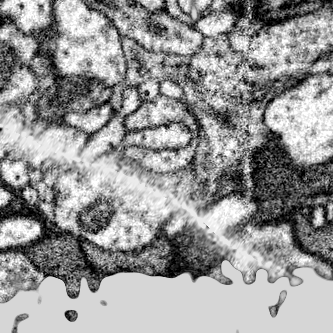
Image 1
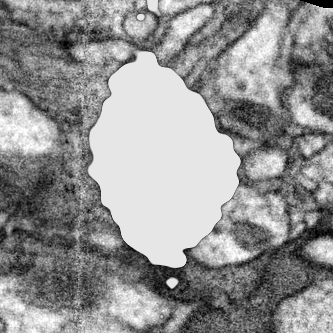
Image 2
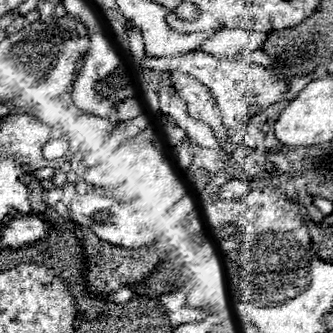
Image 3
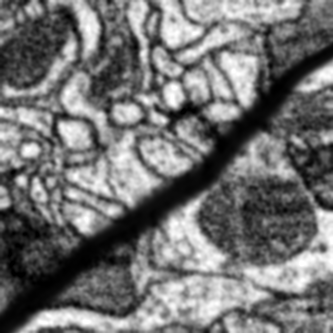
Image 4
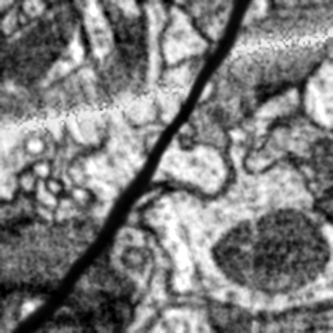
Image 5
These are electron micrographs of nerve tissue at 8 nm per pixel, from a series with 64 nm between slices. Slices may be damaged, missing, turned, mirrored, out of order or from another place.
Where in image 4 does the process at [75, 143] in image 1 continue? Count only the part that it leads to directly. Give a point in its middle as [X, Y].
[76, 134]

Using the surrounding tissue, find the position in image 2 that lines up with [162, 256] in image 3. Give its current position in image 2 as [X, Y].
[196, 274]

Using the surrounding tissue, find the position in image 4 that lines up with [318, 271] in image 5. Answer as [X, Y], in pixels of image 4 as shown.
[307, 242]

